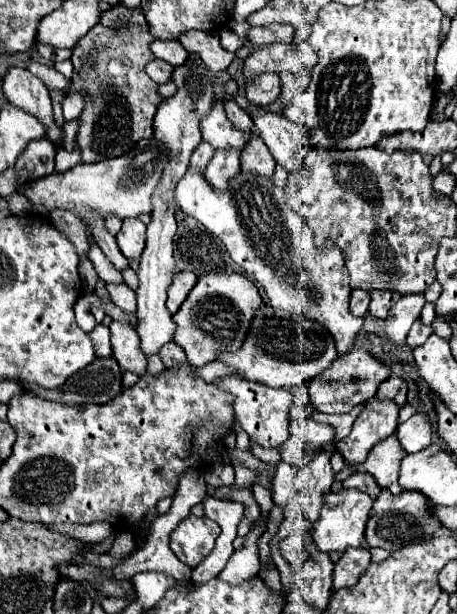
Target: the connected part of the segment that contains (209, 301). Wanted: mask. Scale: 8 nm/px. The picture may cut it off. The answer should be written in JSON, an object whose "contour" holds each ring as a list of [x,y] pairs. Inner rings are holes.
{"contour":[[[204,274],[192,288],[180,310],[172,316],[176,322],[174,342],[180,344],[192,366],[212,362],[214,352],[234,350],[242,346],[250,320],[260,306],[258,288],[242,274]]]}

